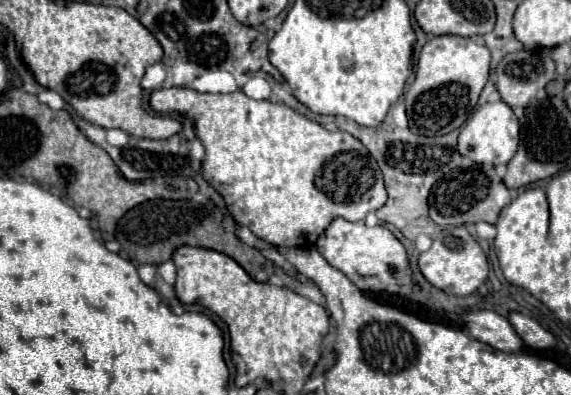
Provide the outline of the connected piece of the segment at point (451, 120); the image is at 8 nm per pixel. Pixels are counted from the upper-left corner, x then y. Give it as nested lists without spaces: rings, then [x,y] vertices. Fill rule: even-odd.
[[[439,35],[429,39],[419,53],[415,81],[405,93],[411,131],[415,131],[417,135],[435,137],[447,135],[453,129],[461,127],[477,105],[479,93],[489,79],[489,63],[489,49],[469,37]]]

